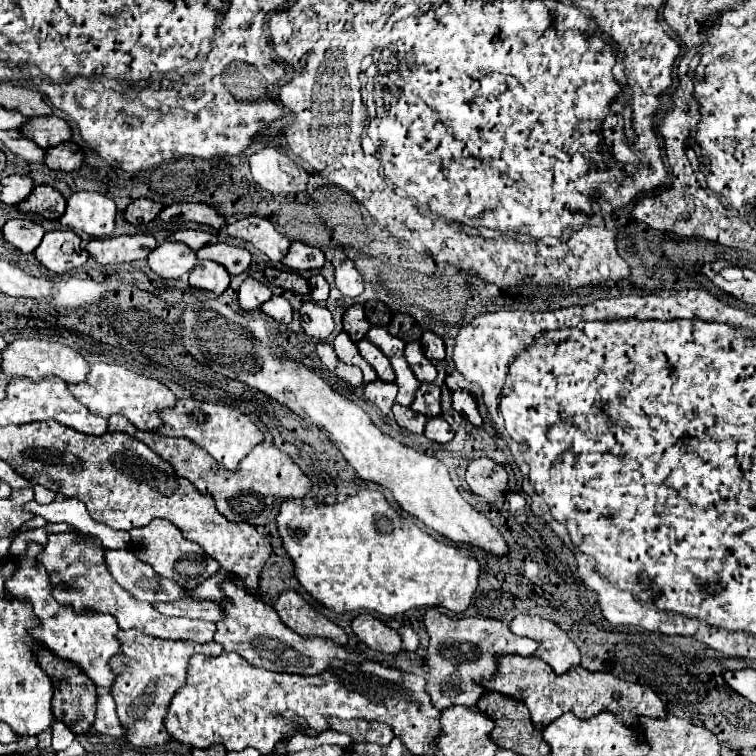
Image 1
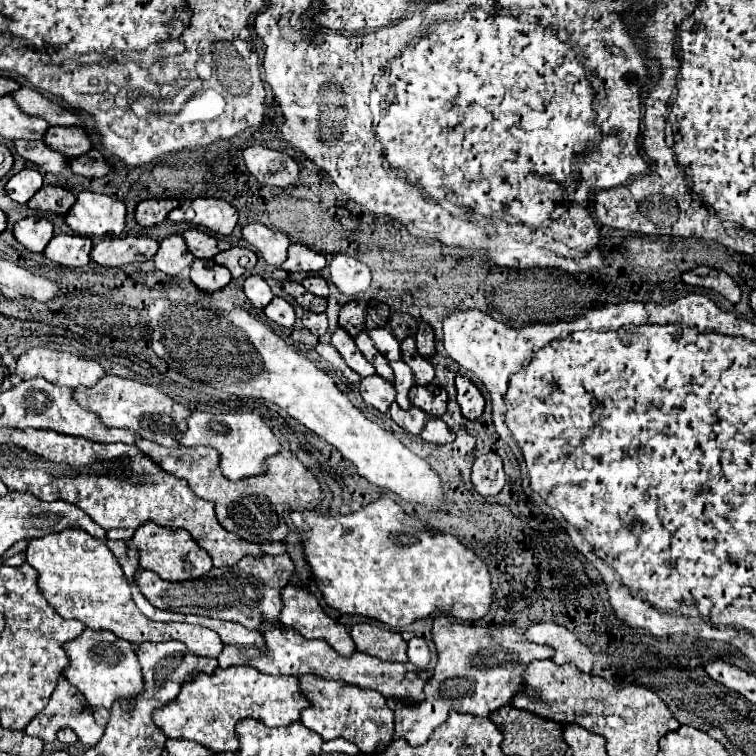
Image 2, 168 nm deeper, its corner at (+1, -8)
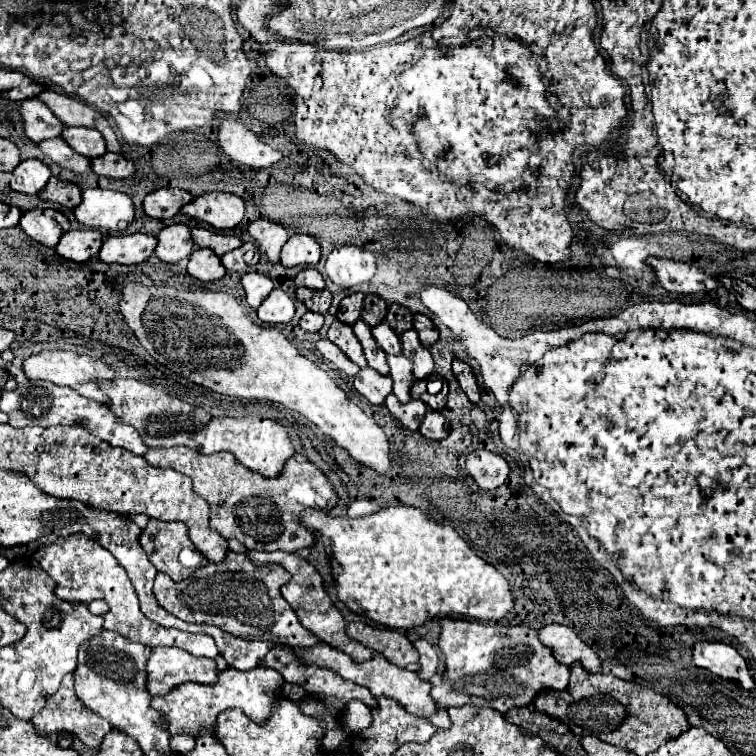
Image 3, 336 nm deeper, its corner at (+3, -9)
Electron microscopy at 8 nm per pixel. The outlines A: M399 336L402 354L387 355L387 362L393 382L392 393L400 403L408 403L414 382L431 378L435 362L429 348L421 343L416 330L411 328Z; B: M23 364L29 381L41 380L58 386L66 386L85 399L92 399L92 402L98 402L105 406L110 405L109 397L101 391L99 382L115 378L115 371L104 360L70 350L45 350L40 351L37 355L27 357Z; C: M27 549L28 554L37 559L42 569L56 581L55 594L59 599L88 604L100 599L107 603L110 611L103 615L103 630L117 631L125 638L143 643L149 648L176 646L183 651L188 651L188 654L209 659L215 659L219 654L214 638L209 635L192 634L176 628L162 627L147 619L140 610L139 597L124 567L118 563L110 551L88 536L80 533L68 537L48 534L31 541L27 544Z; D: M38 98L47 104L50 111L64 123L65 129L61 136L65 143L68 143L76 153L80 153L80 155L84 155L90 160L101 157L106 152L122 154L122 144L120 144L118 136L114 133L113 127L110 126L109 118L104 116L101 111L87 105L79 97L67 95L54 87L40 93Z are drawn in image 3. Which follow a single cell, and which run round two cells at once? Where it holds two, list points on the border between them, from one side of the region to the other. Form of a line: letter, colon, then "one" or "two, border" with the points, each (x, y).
A: two, border (402, 354), (412, 363), (412, 372), (417, 379)
B: one
C: one
D: two, border (65, 126), (85, 125), (95, 128), (103, 136), (107, 151)

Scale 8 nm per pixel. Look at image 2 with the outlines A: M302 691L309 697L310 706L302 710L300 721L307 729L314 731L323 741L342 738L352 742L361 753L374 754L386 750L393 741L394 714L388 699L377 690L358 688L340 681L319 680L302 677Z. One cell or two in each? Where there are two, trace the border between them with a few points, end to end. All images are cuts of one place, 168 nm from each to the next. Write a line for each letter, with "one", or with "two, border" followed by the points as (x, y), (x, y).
A: one

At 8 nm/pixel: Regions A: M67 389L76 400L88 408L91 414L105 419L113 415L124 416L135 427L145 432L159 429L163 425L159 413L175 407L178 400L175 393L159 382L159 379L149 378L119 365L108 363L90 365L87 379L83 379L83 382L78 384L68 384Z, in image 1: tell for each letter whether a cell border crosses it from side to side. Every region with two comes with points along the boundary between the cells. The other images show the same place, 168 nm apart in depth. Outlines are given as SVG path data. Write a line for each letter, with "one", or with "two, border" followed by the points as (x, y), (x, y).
A: one

